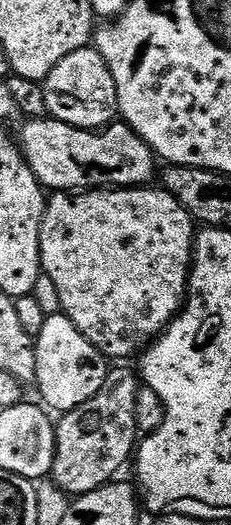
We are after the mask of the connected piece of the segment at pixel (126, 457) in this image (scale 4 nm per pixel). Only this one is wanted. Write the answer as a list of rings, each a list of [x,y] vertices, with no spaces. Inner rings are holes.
[[[126,367],[114,368],[107,372],[104,387],[100,387],[88,403],[80,403],[80,407],[61,414],[56,421],[52,480],[74,499],[111,484],[121,474],[118,472],[131,464],[140,441],[136,421],[139,374],[135,370],[133,373],[130,369],[122,369]]]

